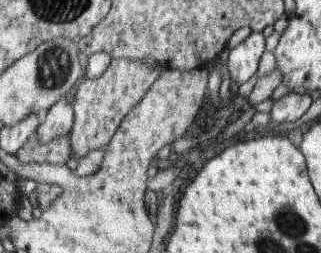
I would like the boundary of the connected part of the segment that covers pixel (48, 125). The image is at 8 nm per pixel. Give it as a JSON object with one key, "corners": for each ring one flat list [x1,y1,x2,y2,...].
{"corners":[[64,96,48,110,46,119,39,124,38,138,42,143,46,143,58,136,70,134,74,122,73,105,70,105,68,97]]}

